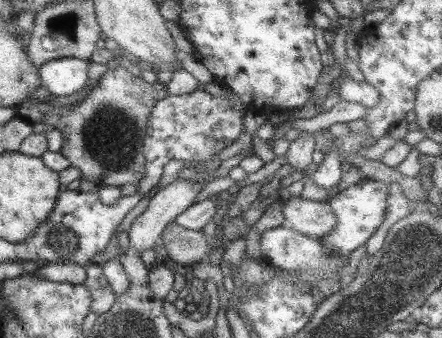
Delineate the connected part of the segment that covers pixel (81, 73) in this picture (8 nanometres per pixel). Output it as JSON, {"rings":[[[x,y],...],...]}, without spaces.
{"rings":[[[75,57],[46,61],[38,67],[41,86],[55,96],[77,93],[88,79],[89,63]]]}

